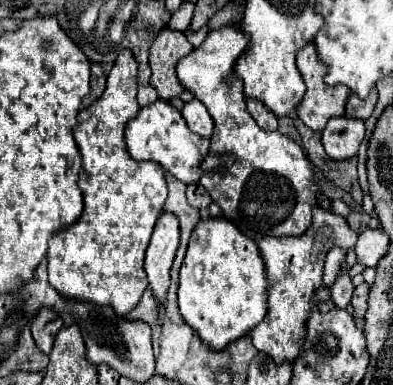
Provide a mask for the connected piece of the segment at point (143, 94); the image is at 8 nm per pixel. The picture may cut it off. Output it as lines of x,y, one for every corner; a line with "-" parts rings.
140,82
140,86
138,86
138,104
146,106
146,104
152,104
154,100
158,100
158,94
150,86
150,82

